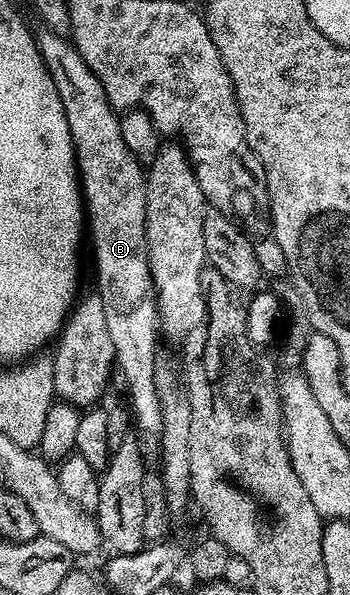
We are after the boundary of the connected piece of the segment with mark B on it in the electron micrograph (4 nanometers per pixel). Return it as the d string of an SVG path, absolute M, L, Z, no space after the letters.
M44 27L40 28L39 31L39 34L34 34L33 39L39 45L39 54L45 63L45 67L49 71L49 75L53 79L53 87L57 87L57 95L61 95L61 107L65 107L65 119L69 119L69 131L71 132L73 143L75 144L75 159L85 202L85 217L89 222L89 245L91 241L91 249L95 252L95 281L99 284L99 286L97 286L97 292L101 299L101 307L105 307L105 324L109 326L109 335L113 338L115 364L118 372L123 372L123 377L127 380L127 389L131 392L129 409L133 414L134 428L136 430L139 428L140 435L138 434L138 436L141 438L144 446L154 446L156 442L158 442L159 432L163 430L163 412L159 406L159 396L157 395L157 389L155 387L155 366L157 364L157 358L155 358L155 339L157 337L156 330L159 331L161 326L159 324L159 311L155 307L155 284L151 278L147 236L145 235L145 195L147 194L145 169L144 166L139 164L139 160L133 155L133 151L129 151L129 147L125 147L125 138L121 135L121 123L119 122L120 114L109 103L109 99L105 95L105 87L101 87L101 79L97 79L97 75L93 75L93 71L89 71L89 63L85 63L85 59L81 59L81 55L75 50L74 44L72 44L68 38L54 34Z

